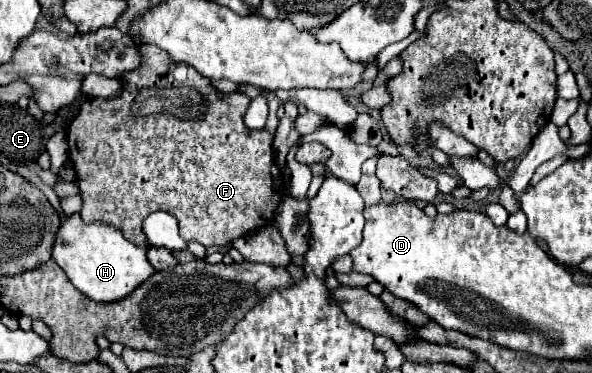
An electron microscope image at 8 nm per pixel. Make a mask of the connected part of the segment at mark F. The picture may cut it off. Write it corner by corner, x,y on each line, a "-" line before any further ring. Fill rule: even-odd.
139,44
139,52
141,52
141,64
139,64
139,68
129,70
121,76
121,84
123,84
121,92
115,98
89,98
89,100
85,100
83,106
79,108
77,116
73,118
71,126
69,126
69,134
67,134
69,158
75,166
77,184
79,184
79,190
83,194
83,210
81,210
83,220
87,220
87,222
103,220
107,224
115,224
115,226
123,228
123,234
133,244
139,244
139,246
147,242
145,234
141,232
141,224
151,212
157,212
157,210
169,212
177,218
179,232
181,232
181,238
185,242
197,240
203,246
225,246
227,242
231,242
239,236
245,236
247,232
255,232
263,226
269,226
273,216
275,216
275,208
279,206
281,196
283,196
283,190
281,190
283,178
281,178
281,170
277,168
275,158
273,158
273,134
267,132
265,128
263,130
249,130
243,122
243,116
251,104
251,98
241,94
241,92
237,92
237,94
233,92
229,96
219,96
217,88
211,86
211,80
207,80
205,76
199,76
199,72
195,72
195,68
171,60
171,56
167,52
163,52
161,48
155,48
151,44
-
167,88
195,88
195,92
203,92
203,108
207,108
207,112
203,114
203,120
179,120
179,116
175,118
171,108
167,108
167,104
163,104
163,96
167,96

